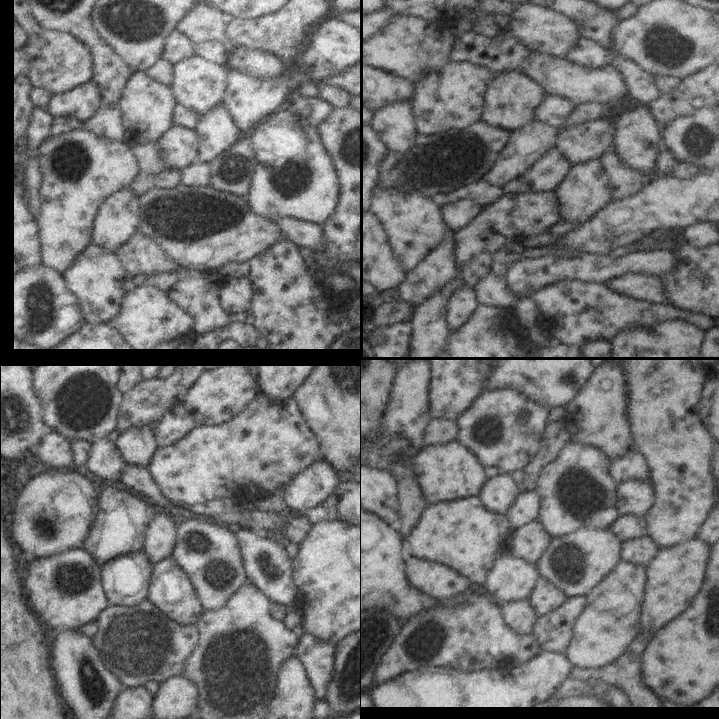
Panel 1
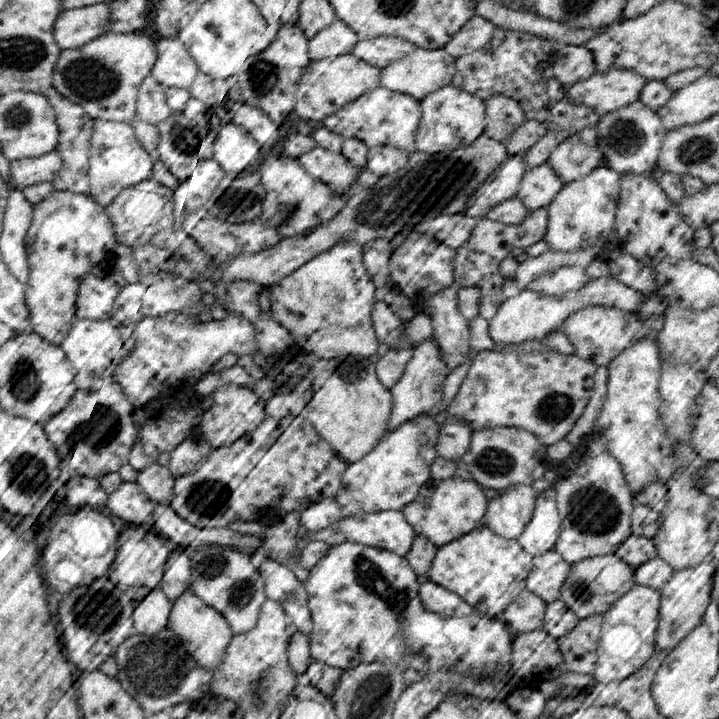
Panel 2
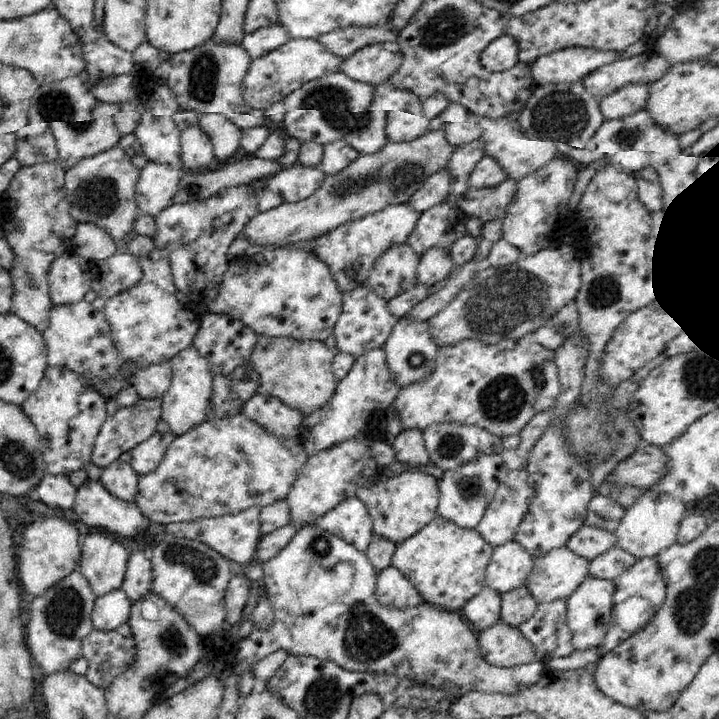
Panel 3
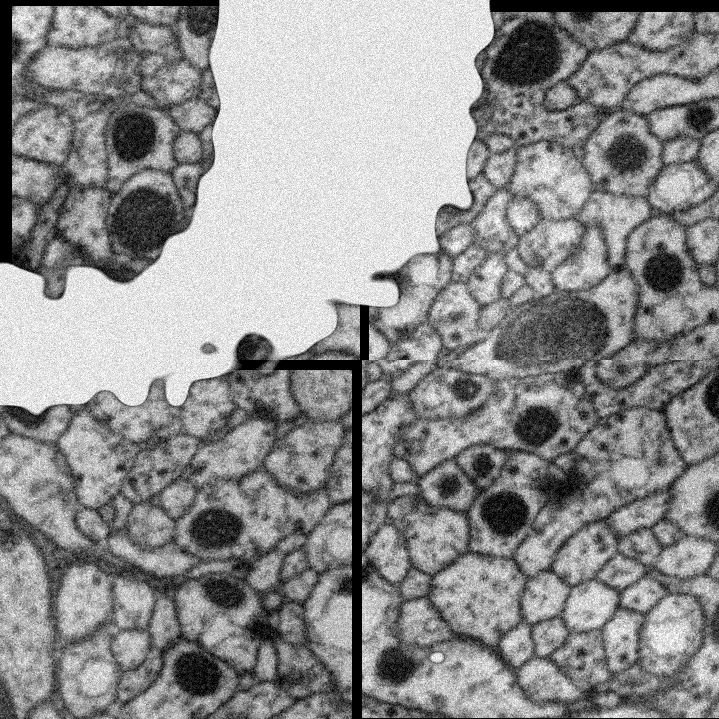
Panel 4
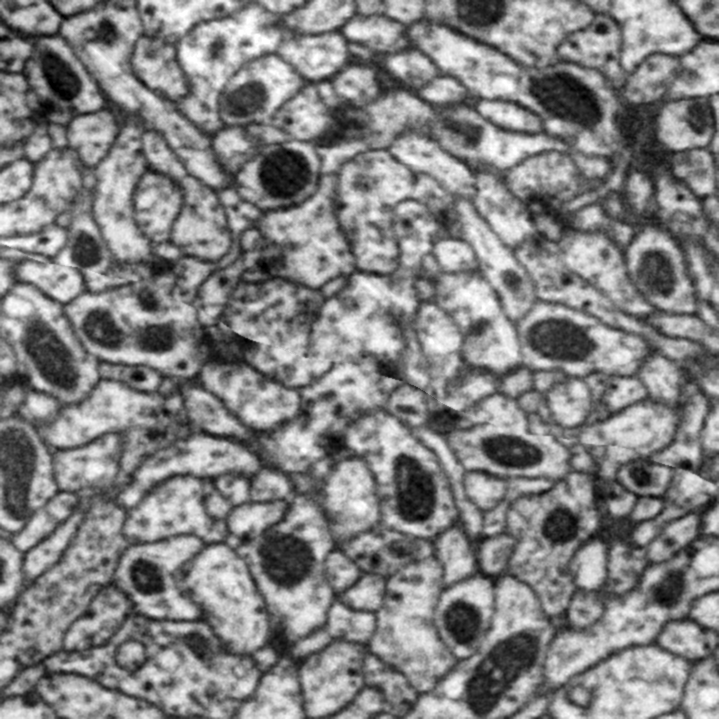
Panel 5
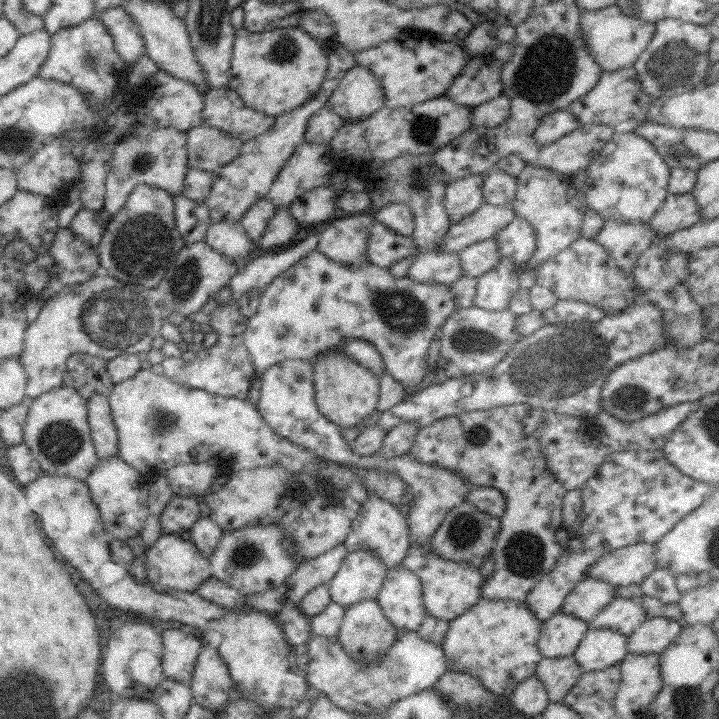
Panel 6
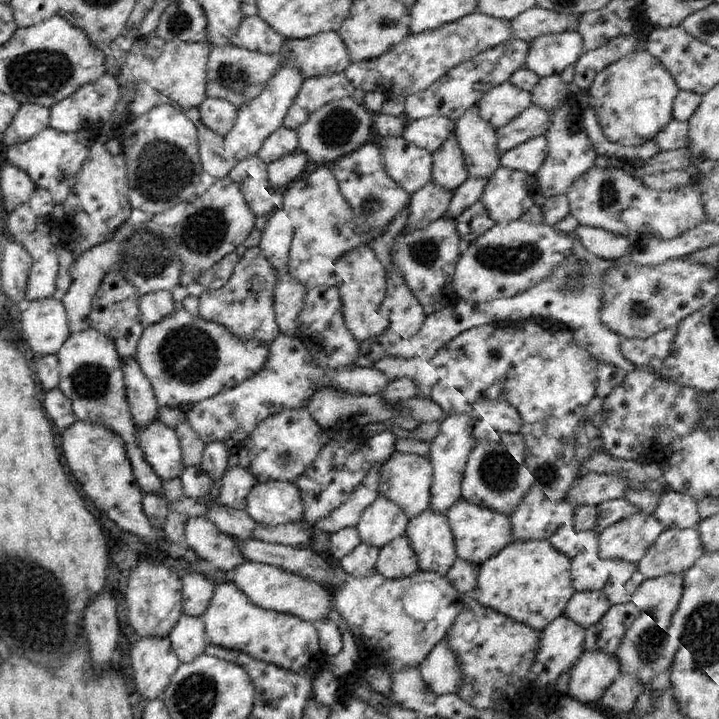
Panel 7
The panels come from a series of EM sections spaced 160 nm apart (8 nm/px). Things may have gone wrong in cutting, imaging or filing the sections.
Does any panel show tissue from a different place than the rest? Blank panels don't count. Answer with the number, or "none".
5

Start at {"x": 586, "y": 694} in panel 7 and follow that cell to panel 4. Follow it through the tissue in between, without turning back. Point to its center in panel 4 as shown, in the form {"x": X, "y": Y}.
{"x": 539, "y": 679}

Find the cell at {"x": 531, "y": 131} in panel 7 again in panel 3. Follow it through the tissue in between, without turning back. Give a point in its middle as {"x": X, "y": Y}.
{"x": 372, "y": 181}

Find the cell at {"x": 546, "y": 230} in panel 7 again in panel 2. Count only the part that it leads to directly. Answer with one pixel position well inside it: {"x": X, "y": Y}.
{"x": 420, "y": 267}

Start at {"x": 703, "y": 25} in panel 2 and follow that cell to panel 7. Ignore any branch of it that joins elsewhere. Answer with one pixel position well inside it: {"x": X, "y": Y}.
{"x": 623, "y": 18}

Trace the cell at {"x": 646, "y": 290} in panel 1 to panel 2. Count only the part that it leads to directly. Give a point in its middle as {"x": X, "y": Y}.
{"x": 528, "y": 318}

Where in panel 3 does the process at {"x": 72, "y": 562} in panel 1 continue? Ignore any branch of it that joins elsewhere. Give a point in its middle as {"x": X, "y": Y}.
{"x": 59, "y": 619}

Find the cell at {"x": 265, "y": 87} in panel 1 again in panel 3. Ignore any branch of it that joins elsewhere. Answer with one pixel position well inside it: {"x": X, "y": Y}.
{"x": 196, "y": 151}

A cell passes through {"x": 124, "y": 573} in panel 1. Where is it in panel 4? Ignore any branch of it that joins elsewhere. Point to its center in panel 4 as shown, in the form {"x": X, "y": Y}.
{"x": 129, "y": 649}

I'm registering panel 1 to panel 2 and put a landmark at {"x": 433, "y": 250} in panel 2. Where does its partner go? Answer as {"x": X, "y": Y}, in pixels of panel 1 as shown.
{"x": 435, "y": 231}

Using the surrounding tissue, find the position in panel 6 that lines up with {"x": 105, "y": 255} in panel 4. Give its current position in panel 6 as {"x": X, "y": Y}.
{"x": 112, "y": 285}

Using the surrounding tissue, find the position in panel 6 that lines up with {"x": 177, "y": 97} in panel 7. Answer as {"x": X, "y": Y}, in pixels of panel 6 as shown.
{"x": 161, "y": 179}

